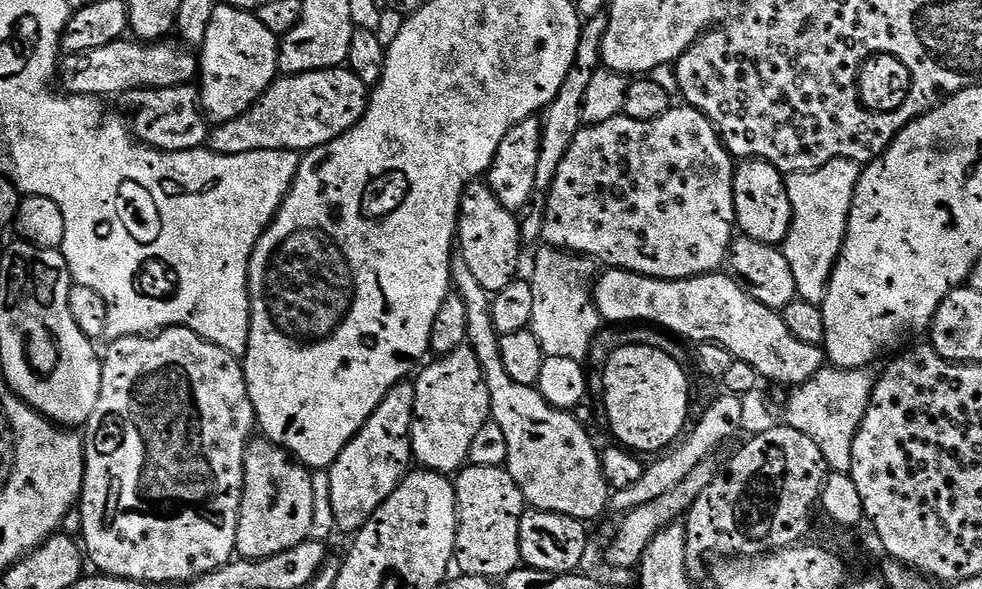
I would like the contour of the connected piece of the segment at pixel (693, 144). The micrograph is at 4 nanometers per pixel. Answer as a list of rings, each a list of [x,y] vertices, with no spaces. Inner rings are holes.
[[[673,106],[666,114],[653,120],[635,120],[626,115],[618,115],[601,124],[590,124],[581,127],[580,132],[570,142],[566,150],[566,158],[562,158],[562,166],[558,166],[558,174],[554,174],[554,182],[546,193],[544,208],[542,207],[542,233],[545,237],[556,236],[555,247],[571,252],[577,256],[601,260],[608,268],[621,268],[627,272],[637,272],[643,276],[653,276],[659,280],[685,280],[691,276],[706,276],[717,271],[728,259],[728,245],[734,239],[736,228],[736,211],[734,210],[734,157],[727,151],[720,140],[719,133],[711,121],[696,108],[689,106]]]

